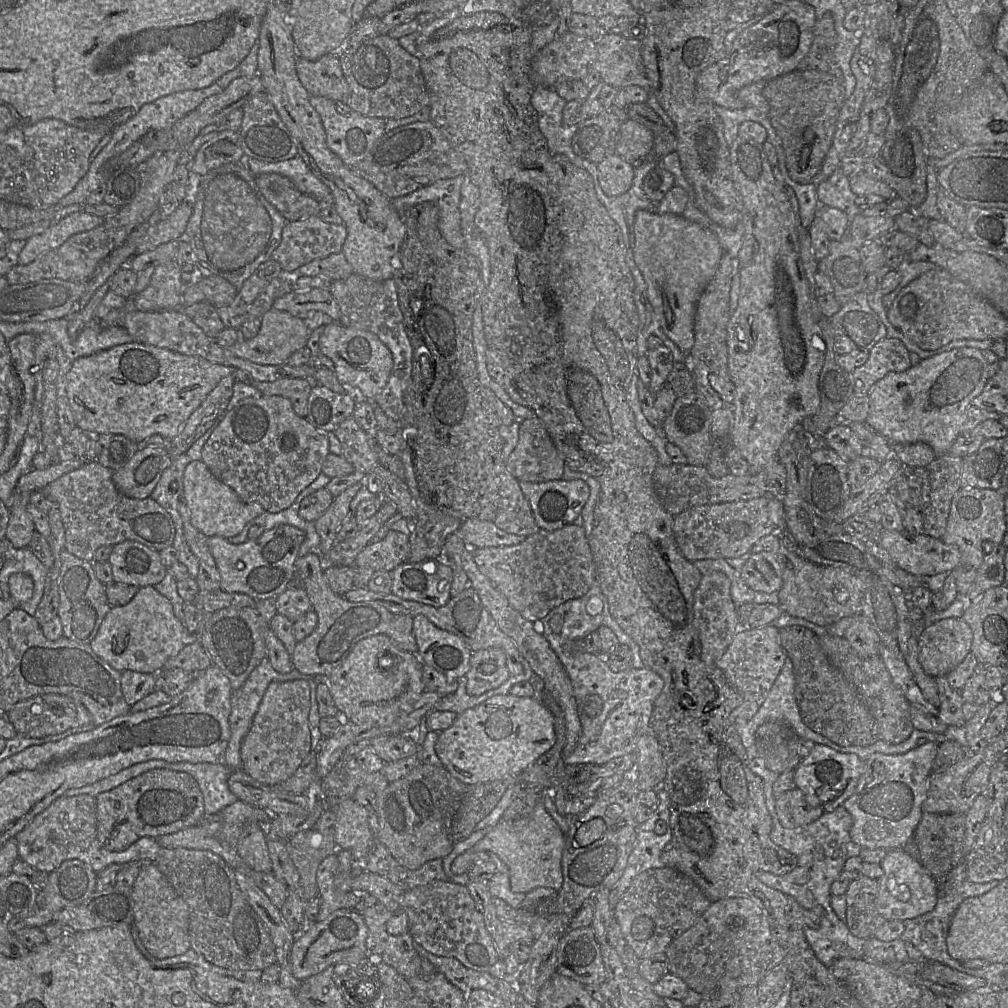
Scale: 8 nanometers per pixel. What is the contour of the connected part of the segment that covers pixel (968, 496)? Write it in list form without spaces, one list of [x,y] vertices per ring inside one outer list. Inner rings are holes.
[[[960,488],[954,495],[946,531],[941,540],[945,544],[954,544],[959,547],[962,567],[971,565],[978,570],[985,554],[992,550],[994,544],[1003,542],[1006,532],[1004,503],[1005,496],[993,489]]]

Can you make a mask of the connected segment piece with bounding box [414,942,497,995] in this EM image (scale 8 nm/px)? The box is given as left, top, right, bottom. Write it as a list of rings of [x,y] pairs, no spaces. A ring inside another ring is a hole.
[[[415,942],[414,948],[422,958],[426,958],[438,972],[444,974],[446,979],[464,994],[469,995],[476,989],[484,989],[496,993],[497,984],[495,983],[495,979],[497,978],[493,978],[489,974],[489,971],[479,972],[469,969],[457,959],[431,954]]]

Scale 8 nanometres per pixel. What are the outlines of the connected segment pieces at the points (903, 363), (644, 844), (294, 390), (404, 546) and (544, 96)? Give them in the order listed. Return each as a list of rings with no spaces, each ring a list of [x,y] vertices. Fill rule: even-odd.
[[[886,337],[868,352],[867,361],[849,372],[855,396],[867,395],[870,388],[890,372],[904,372],[911,367],[909,351],[897,338]]]
[[[670,826],[663,835],[658,835],[654,831],[639,830],[635,847],[629,855],[625,870],[614,888],[625,893],[638,875],[648,869],[665,866],[661,860],[661,854],[671,838]]]
[[[253,378],[247,383],[257,388],[262,396],[281,396],[290,400],[293,410],[299,417],[306,418],[308,399],[313,387],[317,386],[313,381],[305,379],[279,379],[273,382],[261,382]]]
[[[390,530],[382,540],[365,547],[356,557],[354,566],[392,572],[407,561],[409,551],[409,536]]]
[[[535,86],[531,96],[531,105],[538,117],[540,131],[546,139],[557,133],[561,139],[561,147],[564,156],[571,163],[582,168],[581,159],[572,150],[572,138],[577,130],[577,125],[567,125],[563,122],[563,107],[566,101],[555,91],[554,88]]]

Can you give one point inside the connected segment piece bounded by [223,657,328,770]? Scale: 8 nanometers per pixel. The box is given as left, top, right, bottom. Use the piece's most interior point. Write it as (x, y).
(245, 701)

